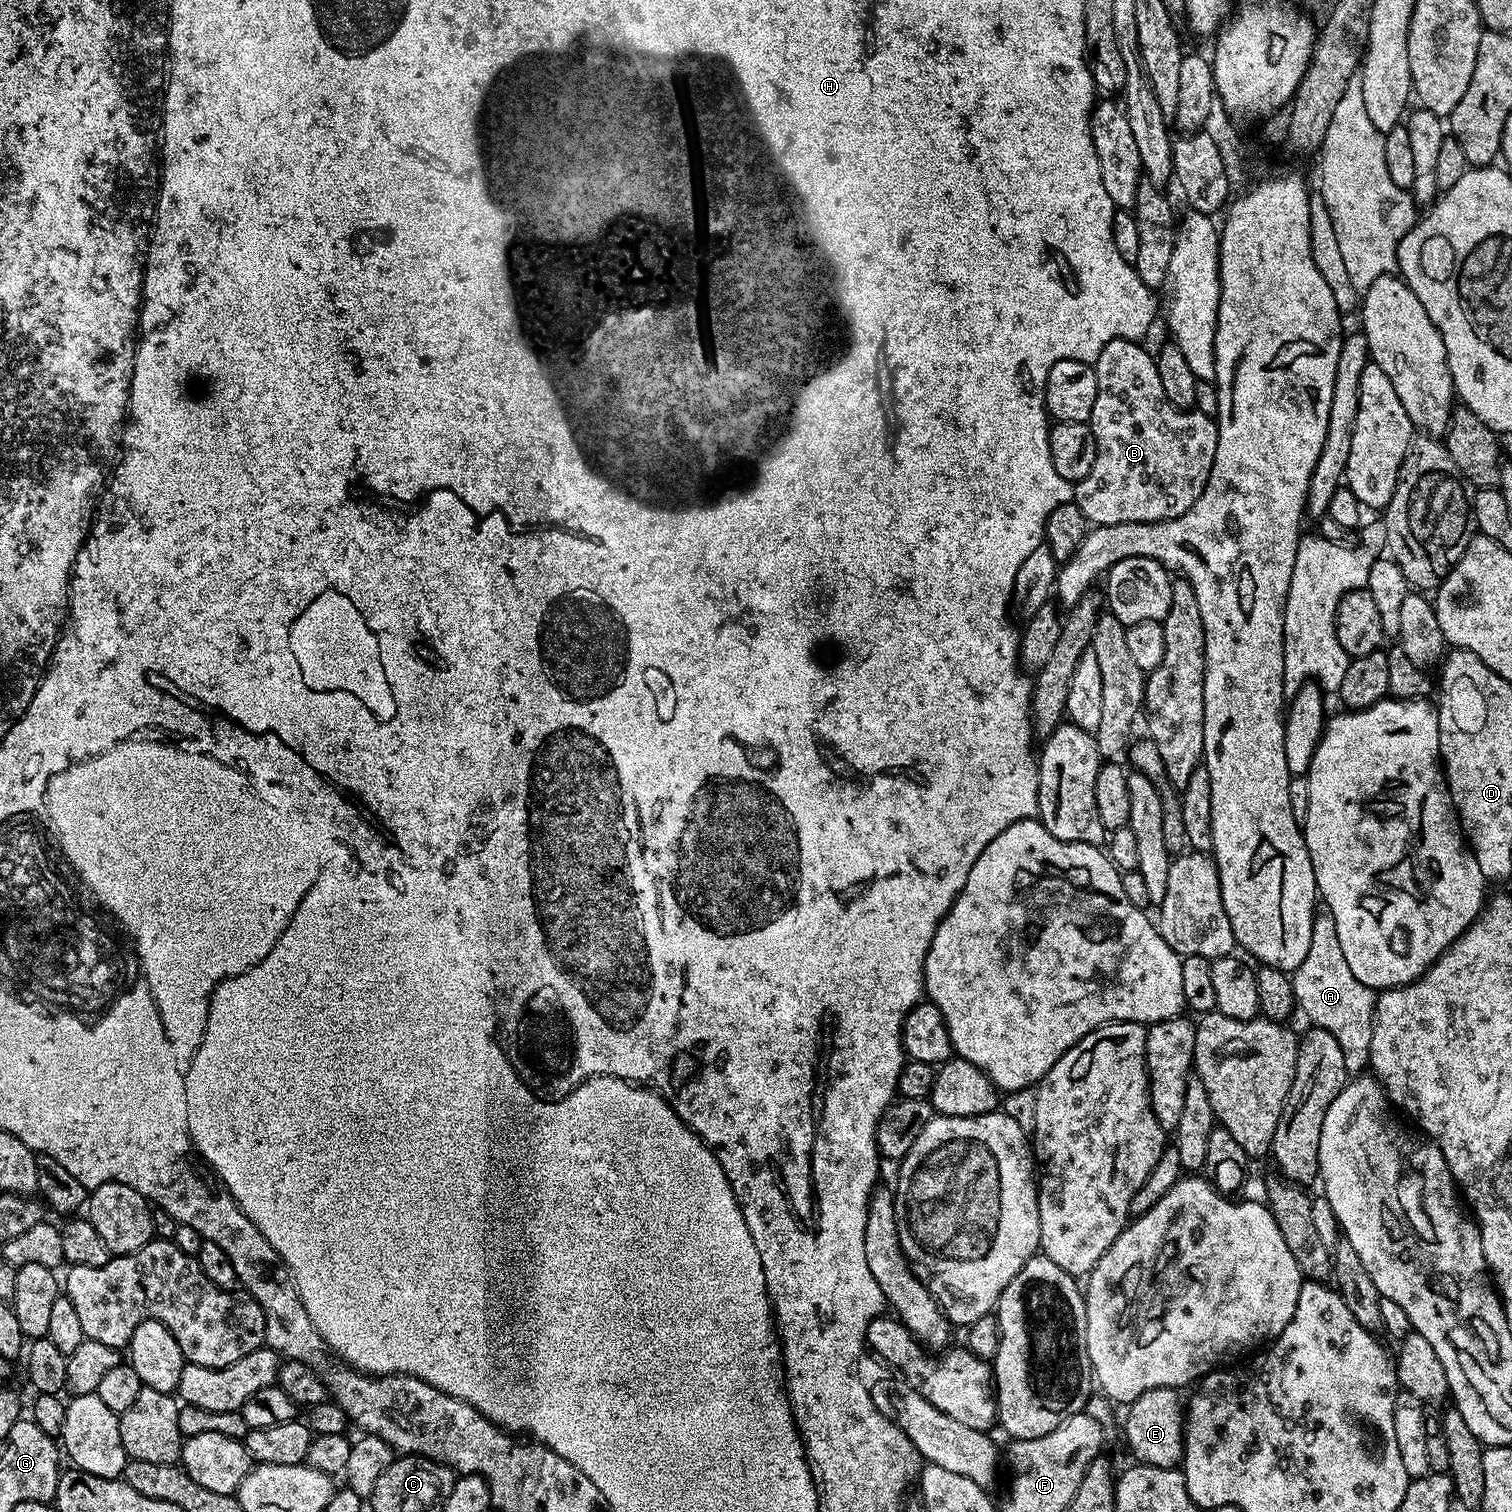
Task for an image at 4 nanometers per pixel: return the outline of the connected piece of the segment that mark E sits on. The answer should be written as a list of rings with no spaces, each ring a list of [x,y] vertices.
[[[1175,1388],[1146,1390],[1127,1405],[1128,1417],[1124,1420],[1124,1440],[1132,1451],[1132,1460],[1159,1468],[1175,1468],[1184,1455],[1184,1425],[1186,1408],[1180,1404],[1181,1393]]]

